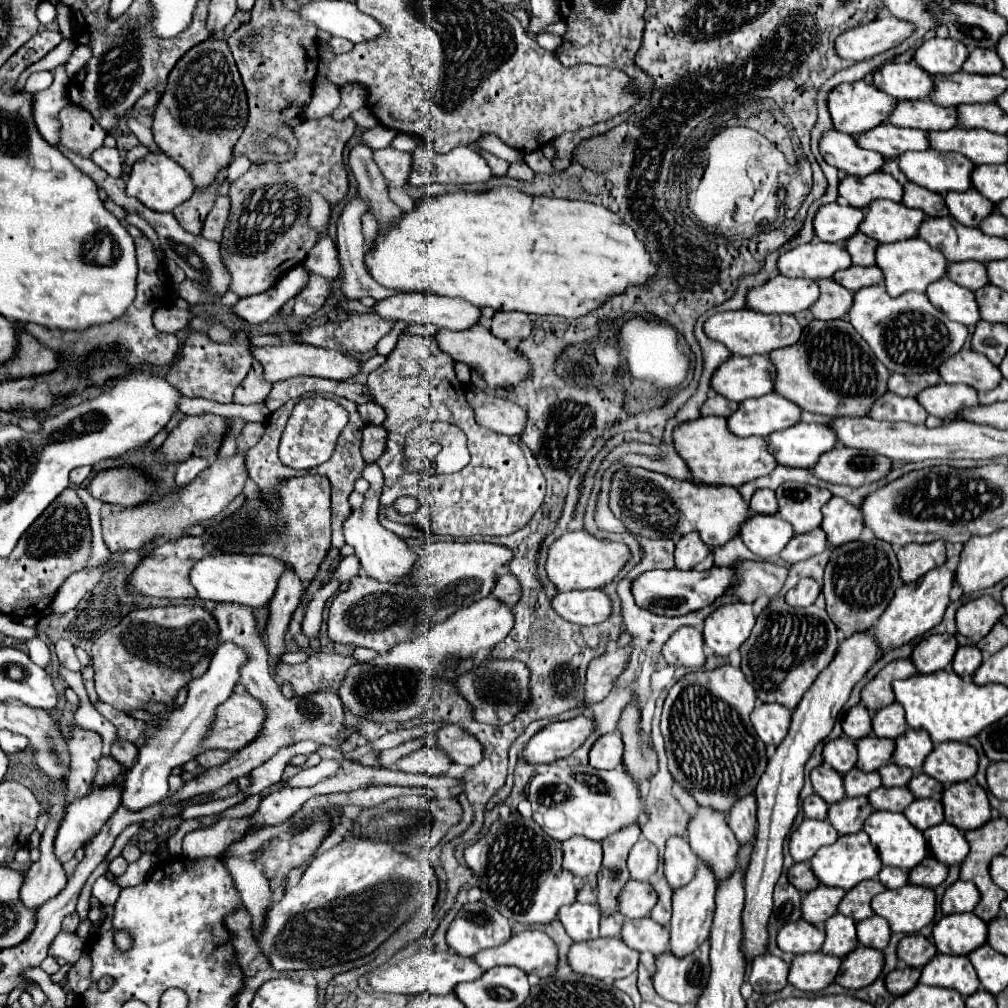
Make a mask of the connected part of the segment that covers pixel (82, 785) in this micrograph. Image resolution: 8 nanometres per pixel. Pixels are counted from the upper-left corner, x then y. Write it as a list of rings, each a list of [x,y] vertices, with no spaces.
[[[72,726],[72,738],[70,738],[70,774],[66,778],[66,790],[70,798],[82,798],[92,792],[92,780],[96,776],[100,750],[102,750],[102,738],[96,732],[82,730],[78,726]]]

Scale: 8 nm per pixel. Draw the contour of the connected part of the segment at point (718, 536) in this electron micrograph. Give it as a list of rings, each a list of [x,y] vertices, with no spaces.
[[[622,466],[622,470],[614,472],[610,486],[610,510],[634,536],[676,538],[688,532],[700,532],[700,538],[710,548],[726,544],[748,518],[748,504],[736,488],[678,480],[638,466]]]

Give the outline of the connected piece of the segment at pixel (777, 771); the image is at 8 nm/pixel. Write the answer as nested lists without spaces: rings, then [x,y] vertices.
[[[872,630],[856,632],[856,636],[848,636],[840,642],[840,648],[832,658],[832,664],[828,664],[828,668],[820,672],[816,684],[812,684],[812,688],[804,694],[804,700],[794,710],[790,730],[782,740],[782,744],[778,746],[774,758],[768,762],[768,768],[756,786],[754,794],[758,800],[758,830],[756,830],[754,854],[746,874],[746,908],[742,914],[744,956],[748,964],[756,956],[766,954],[766,944],[768,944],[766,922],[772,912],[772,890],[782,872],[784,838],[790,832],[790,826],[798,814],[798,794],[804,786],[804,764],[810,758],[814,746],[830,734],[834,720],[842,710],[842,706],[846,704],[854,684],[864,678],[868,668],[878,660],[878,654],[880,654],[880,644],[876,644],[876,636]]]

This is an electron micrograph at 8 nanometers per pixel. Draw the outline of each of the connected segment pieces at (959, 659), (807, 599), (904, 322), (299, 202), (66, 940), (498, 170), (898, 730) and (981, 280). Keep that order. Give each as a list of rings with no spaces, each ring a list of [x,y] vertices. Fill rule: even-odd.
[[[960,646],[954,654],[952,660],[952,670],[962,676],[962,678],[970,678],[978,666],[982,664],[982,652],[974,646]]]
[[[800,578],[798,586],[788,590],[786,604],[788,606],[810,606],[820,594],[820,584],[814,578]]]
[[[880,284],[860,288],[854,294],[848,318],[886,368],[900,374],[924,374],[936,370],[948,356],[962,348],[968,334],[966,326],[948,320],[944,312],[934,308],[926,294],[904,292],[904,296],[892,298]]]
[[[352,118],[304,120],[298,124],[298,150],[286,162],[252,164],[250,170],[230,186],[232,210],[220,242],[222,262],[230,274],[228,290],[240,298],[262,294],[290,268],[304,262],[318,234],[308,226],[308,194],[320,192],[330,204],[344,198],[348,190],[342,152],[356,124]]]
[[[60,932],[50,946],[50,956],[64,958],[66,964],[70,966],[76,964],[80,952],[84,952],[84,942],[76,934],[68,934],[68,932]]]
[[[478,150],[480,152],[480,156],[484,156],[484,160],[486,160],[486,164],[490,166],[490,170],[496,174],[496,176],[502,176],[502,174],[506,174],[508,172],[508,162],[506,160],[500,160],[498,156],[494,156],[494,154],[490,154],[490,152],[486,152],[486,150]]]
[[[894,702],[886,708],[880,708],[872,718],[872,732],[880,738],[898,738],[906,732],[906,720],[904,720],[904,708]]]
[[[966,260],[966,262],[952,262],[948,264],[948,272],[946,276],[964,286],[964,288],[970,288],[970,290],[978,290],[982,286],[988,284],[988,278],[986,278],[986,266],[976,262],[976,260]]]

